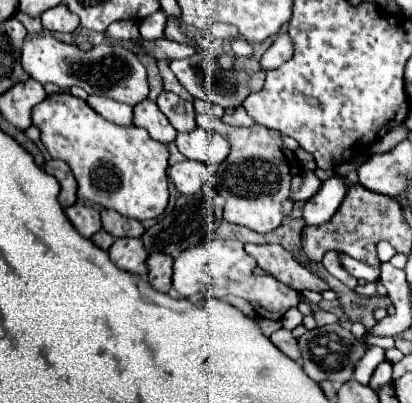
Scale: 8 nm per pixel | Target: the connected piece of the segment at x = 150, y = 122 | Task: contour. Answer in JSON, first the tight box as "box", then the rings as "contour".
{"box":[133,99,177,143],"contour":[[[145,99],[133,107],[133,125],[147,129],[147,133],[155,141],[161,141],[161,143],[171,143],[177,135],[177,131],[171,127],[171,123],[167,123],[167,117],[149,99]]]}

